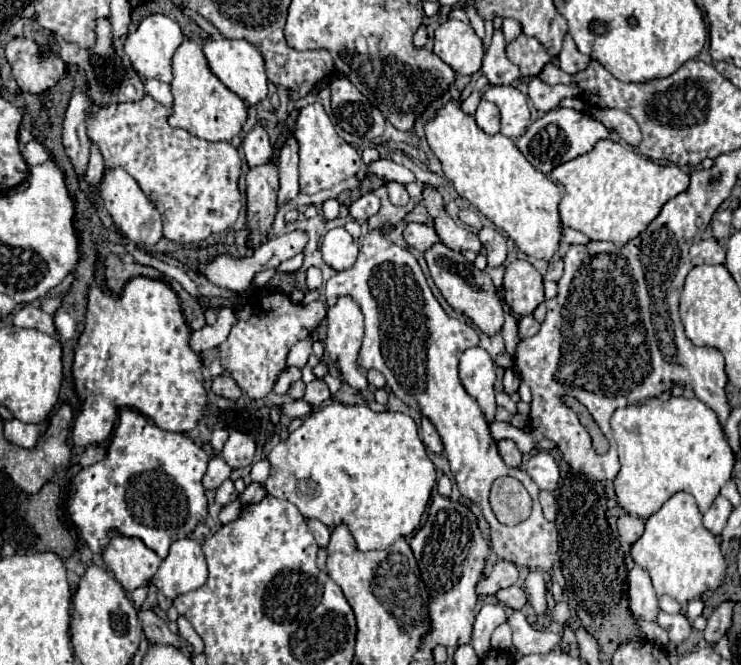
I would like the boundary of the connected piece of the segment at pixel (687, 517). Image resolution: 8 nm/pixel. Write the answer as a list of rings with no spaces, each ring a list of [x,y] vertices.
[[[675,493],[645,523],[645,533],[633,543],[631,557],[641,565],[655,587],[657,597],[669,595],[681,605],[701,597],[707,589],[717,589],[725,577],[725,557],[717,537],[701,523],[701,513],[693,495]]]

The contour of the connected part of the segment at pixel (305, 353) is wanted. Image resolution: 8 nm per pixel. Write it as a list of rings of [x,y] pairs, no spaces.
[[[313,337],[303,339],[299,343],[295,343],[289,353],[287,353],[287,365],[295,365],[295,367],[303,367],[307,363],[307,357],[311,355],[311,347],[313,344]]]

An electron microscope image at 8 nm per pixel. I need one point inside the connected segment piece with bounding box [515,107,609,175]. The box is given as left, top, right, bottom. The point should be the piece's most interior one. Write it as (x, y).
(562, 134)

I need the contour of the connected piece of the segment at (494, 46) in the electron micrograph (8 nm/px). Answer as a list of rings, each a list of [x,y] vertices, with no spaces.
[[[501,31],[493,33],[493,41],[485,51],[483,73],[489,77],[491,85],[513,85],[519,79],[519,67],[505,55],[505,39]]]

